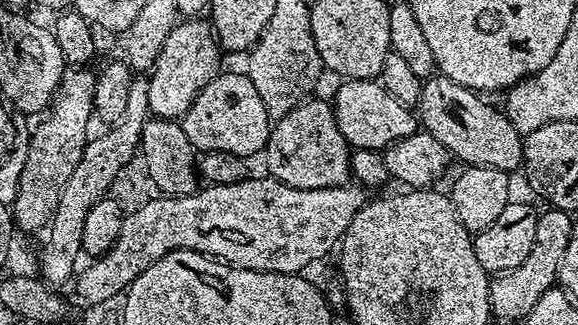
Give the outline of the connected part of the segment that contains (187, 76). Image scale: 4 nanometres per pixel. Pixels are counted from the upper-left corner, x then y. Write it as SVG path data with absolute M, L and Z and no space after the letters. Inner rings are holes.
M188 17L177 23L170 37L166 37L166 45L162 45L162 53L158 53L158 61L147 78L151 114L158 119L179 120L183 117L200 90L221 74L220 55L222 48L216 41L211 22L200 17Z

